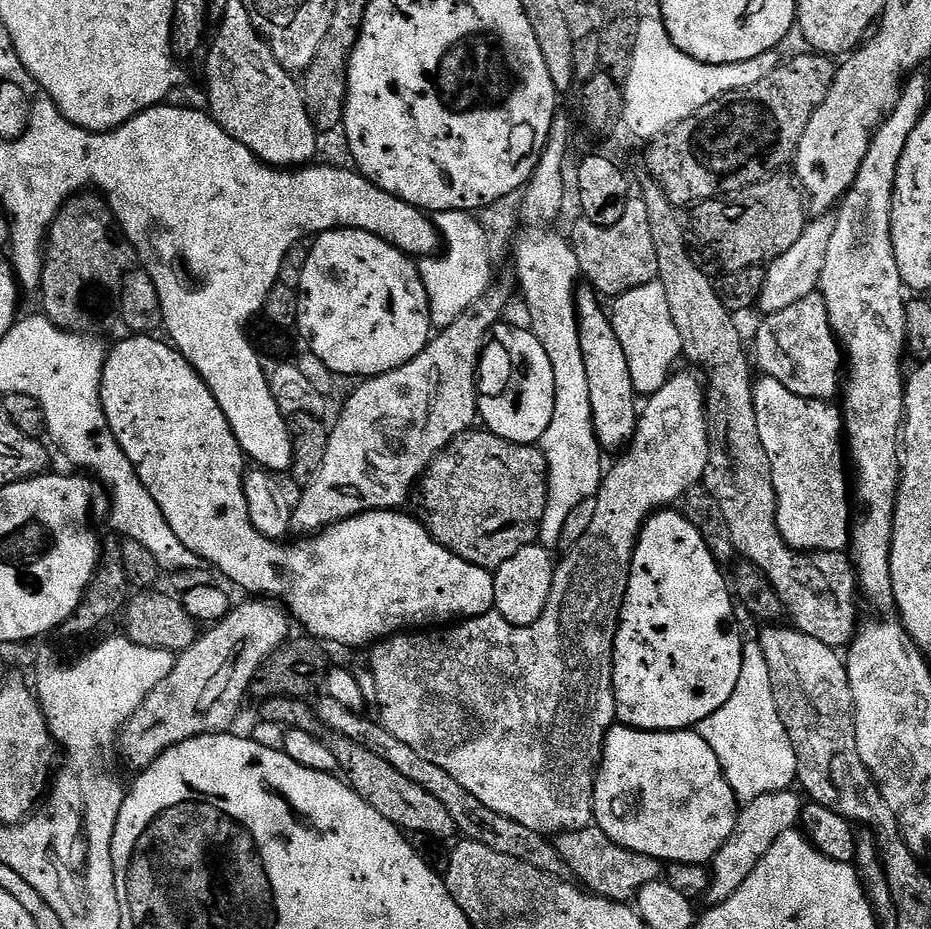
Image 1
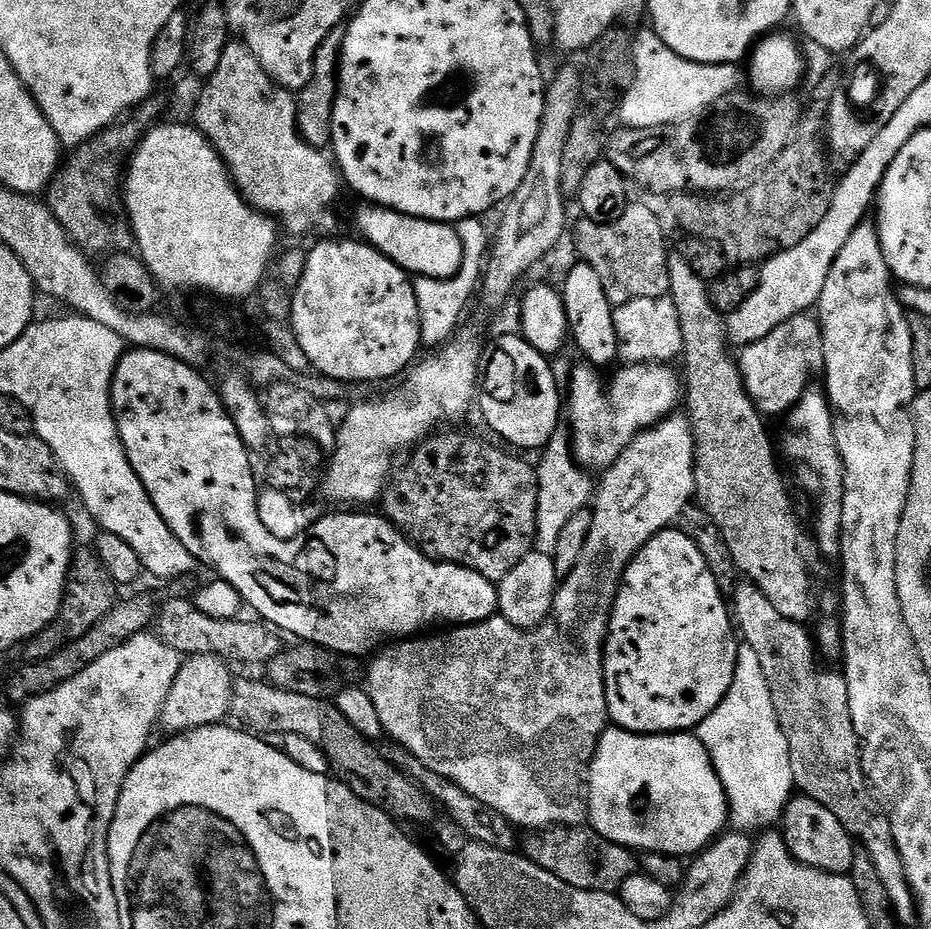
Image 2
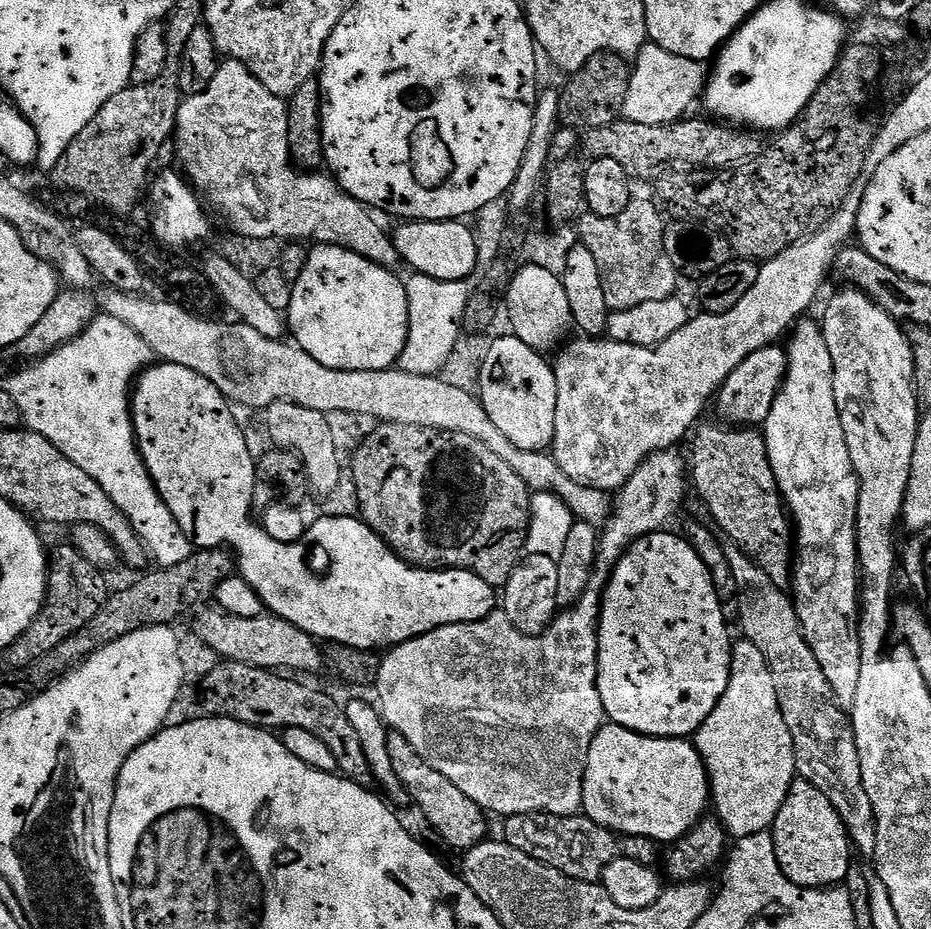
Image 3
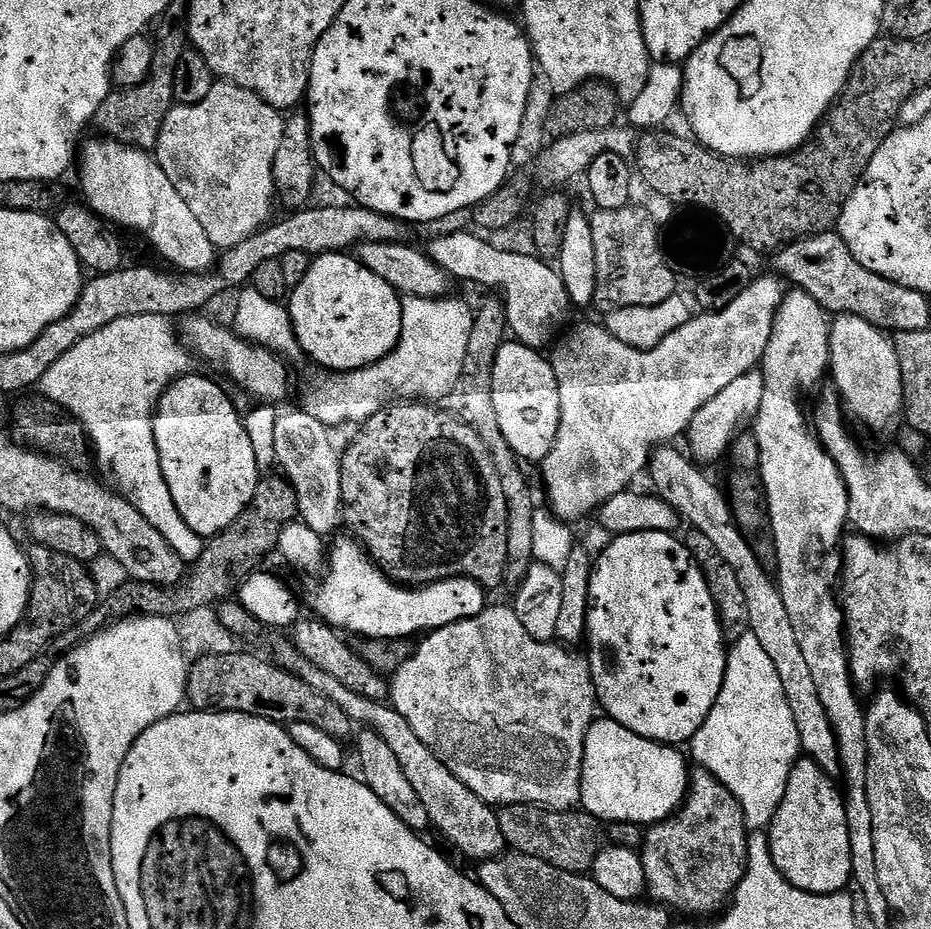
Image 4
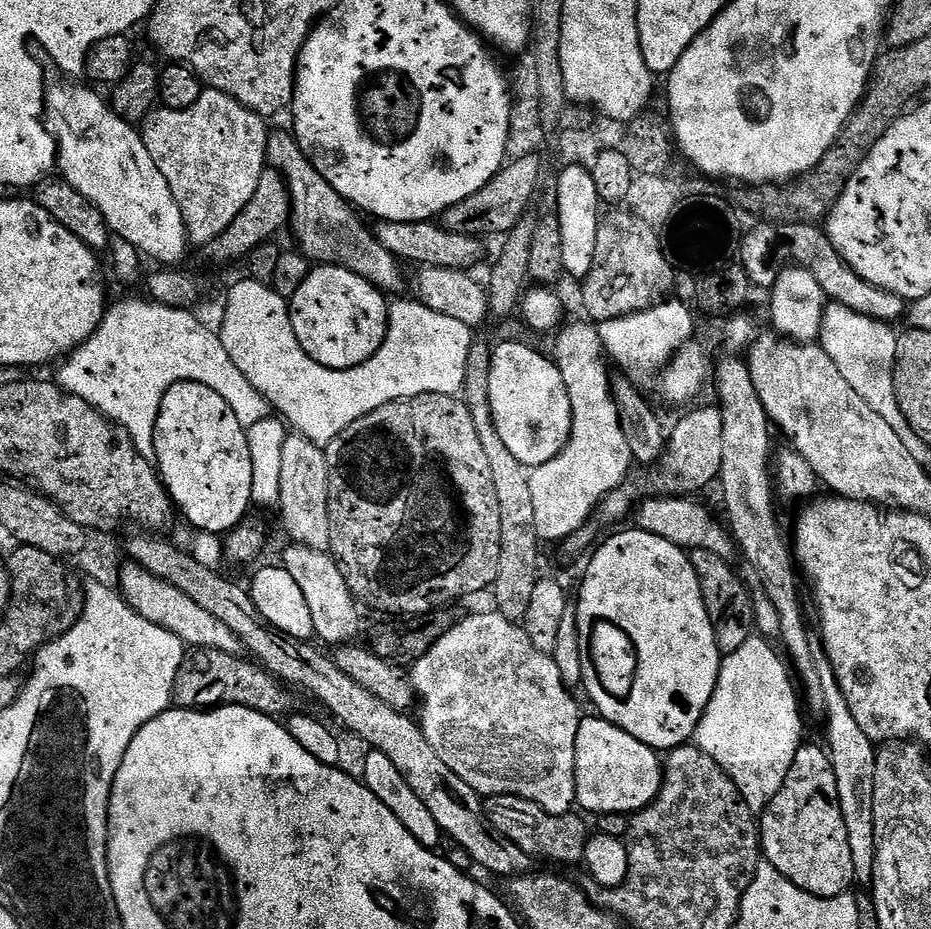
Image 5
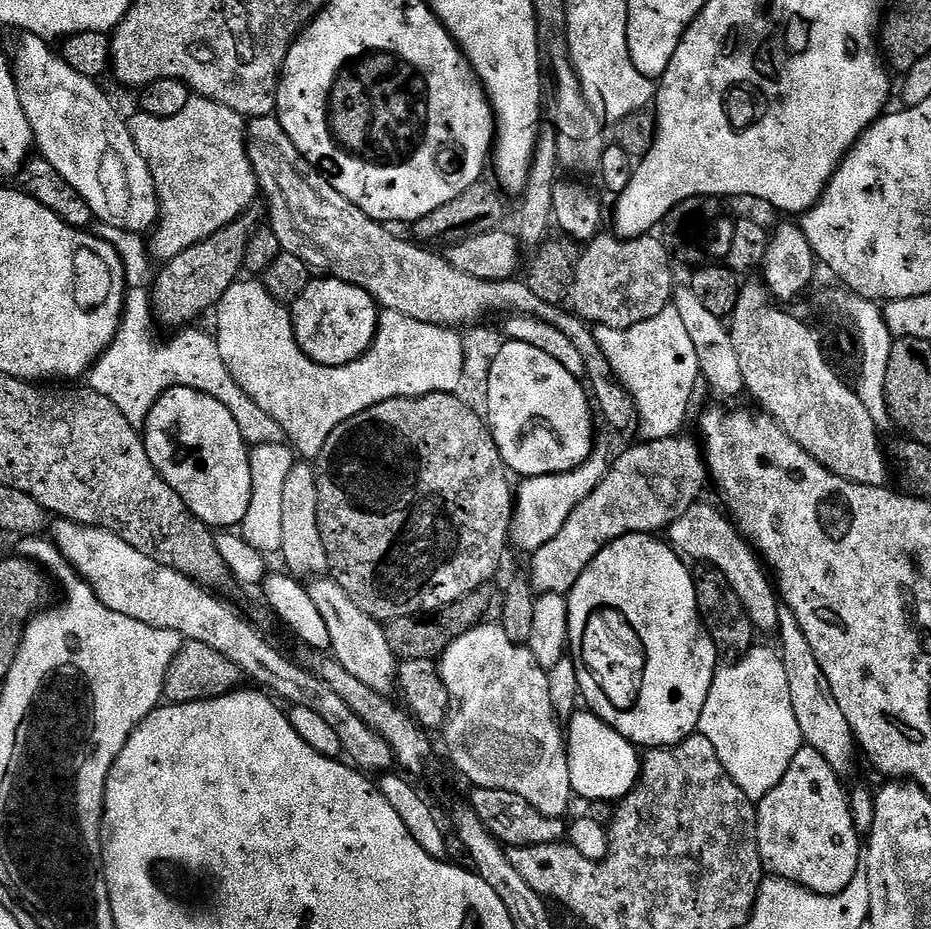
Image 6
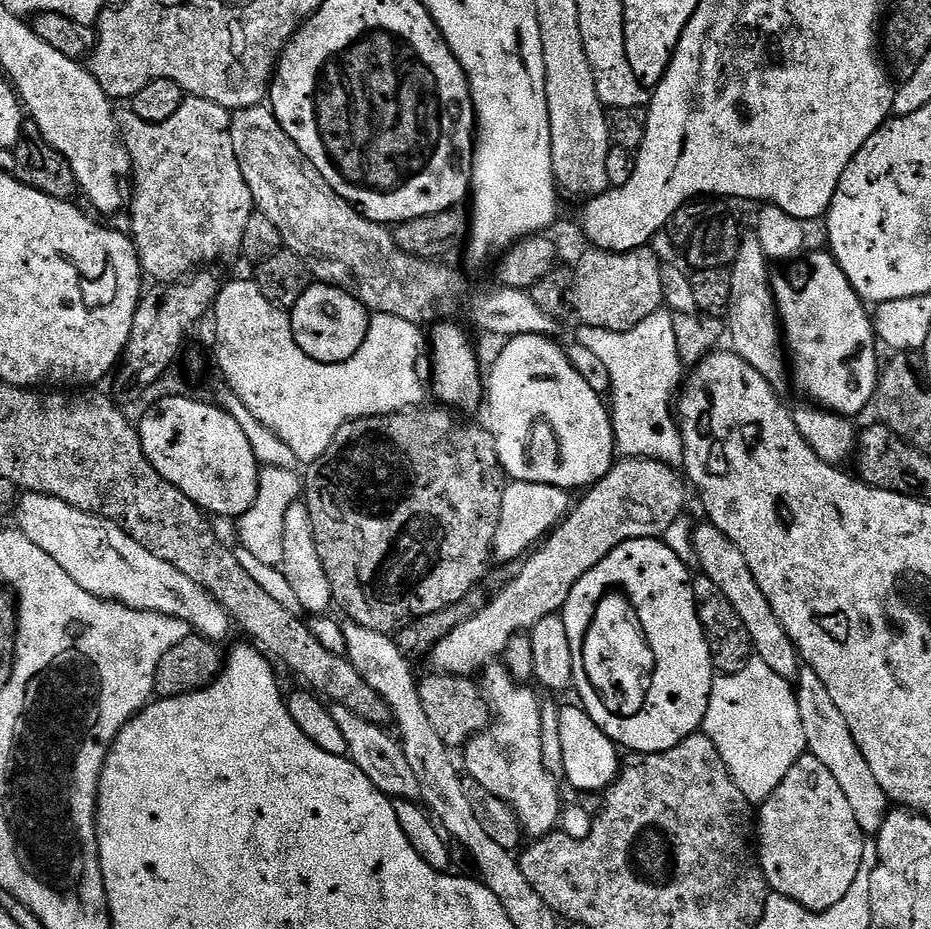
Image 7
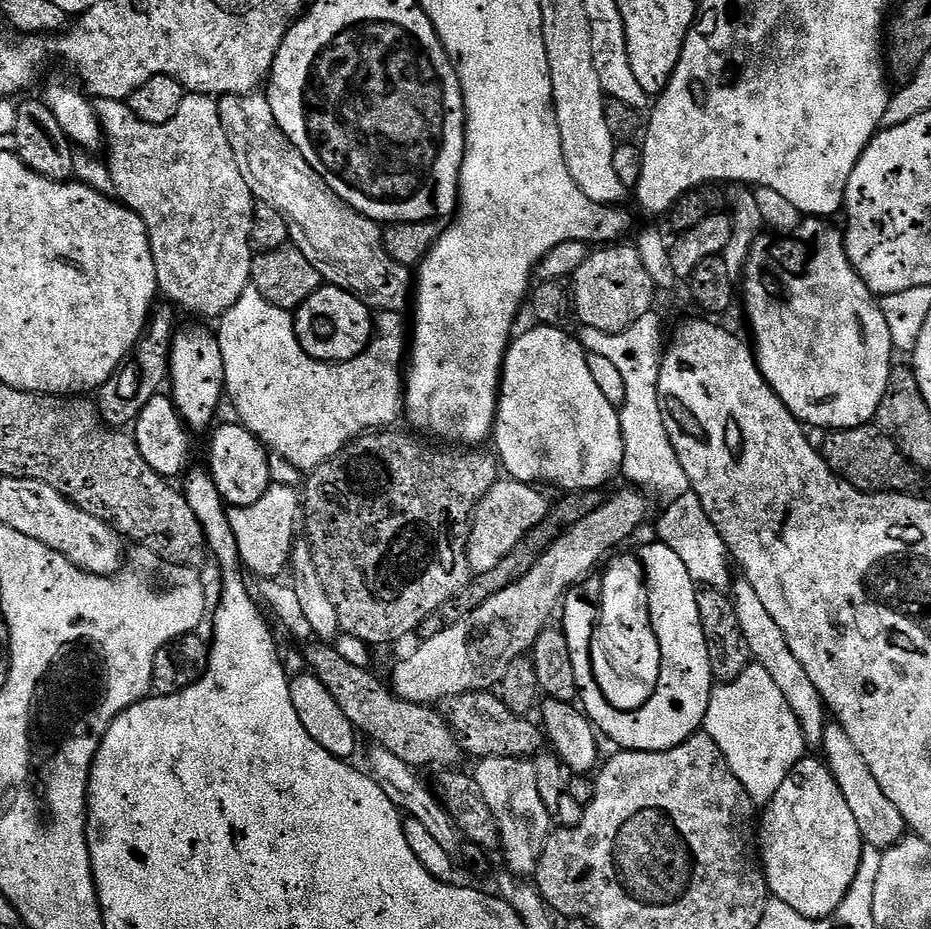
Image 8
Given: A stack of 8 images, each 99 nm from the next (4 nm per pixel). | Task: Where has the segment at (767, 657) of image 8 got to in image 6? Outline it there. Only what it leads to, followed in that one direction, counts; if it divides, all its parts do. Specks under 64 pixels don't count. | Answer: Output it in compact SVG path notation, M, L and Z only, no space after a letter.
M696 503L671 524L668 529L669 543L687 559L700 560L696 562L708 565L724 577L734 594L738 594L738 602L742 602L757 633L775 633L778 629L778 610L781 603L766 573L765 565L735 523L719 507L716 509L704 503Z

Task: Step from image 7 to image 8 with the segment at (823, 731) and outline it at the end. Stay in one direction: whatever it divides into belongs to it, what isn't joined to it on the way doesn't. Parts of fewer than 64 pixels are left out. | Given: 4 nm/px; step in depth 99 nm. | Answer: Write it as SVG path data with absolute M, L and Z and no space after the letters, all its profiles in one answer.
M835 722L825 723L824 742L822 745L822 759L832 771L834 782L838 782L838 790L842 790L842 798L850 805L850 810L854 813L854 822L858 822L858 830L862 834L865 845L870 848L887 850L904 839L906 835L906 825L898 806L882 794L874 774L870 774L870 768L862 759L862 754L854 750L854 742L850 742L850 736L842 725Z

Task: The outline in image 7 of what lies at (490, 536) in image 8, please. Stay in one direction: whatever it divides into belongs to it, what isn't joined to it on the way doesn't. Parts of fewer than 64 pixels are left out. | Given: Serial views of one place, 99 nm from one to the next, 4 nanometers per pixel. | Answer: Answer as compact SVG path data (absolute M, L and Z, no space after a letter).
M521 480L509 483L502 494L498 528L494 530L493 557L500 564L509 564L531 553L551 533L552 529L568 515L569 493L558 486L546 486Z

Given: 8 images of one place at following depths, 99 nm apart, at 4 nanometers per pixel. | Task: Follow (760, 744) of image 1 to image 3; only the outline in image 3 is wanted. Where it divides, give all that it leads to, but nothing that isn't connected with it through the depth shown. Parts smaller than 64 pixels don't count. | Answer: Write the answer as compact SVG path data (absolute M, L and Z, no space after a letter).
M740 638L733 643L732 669L726 694L722 694L706 722L702 722L700 729L695 732L694 743L704 760L710 785L710 800L714 808L716 804L715 815L723 824L725 833L741 840L750 834L769 831L778 818L778 810L782 810L782 802L786 802L786 794L798 773L794 742L790 738L790 730L786 730L786 722L778 706L778 694L774 690L774 678L770 678L770 666L766 666L766 658L762 658L762 650L758 650L754 642Z

